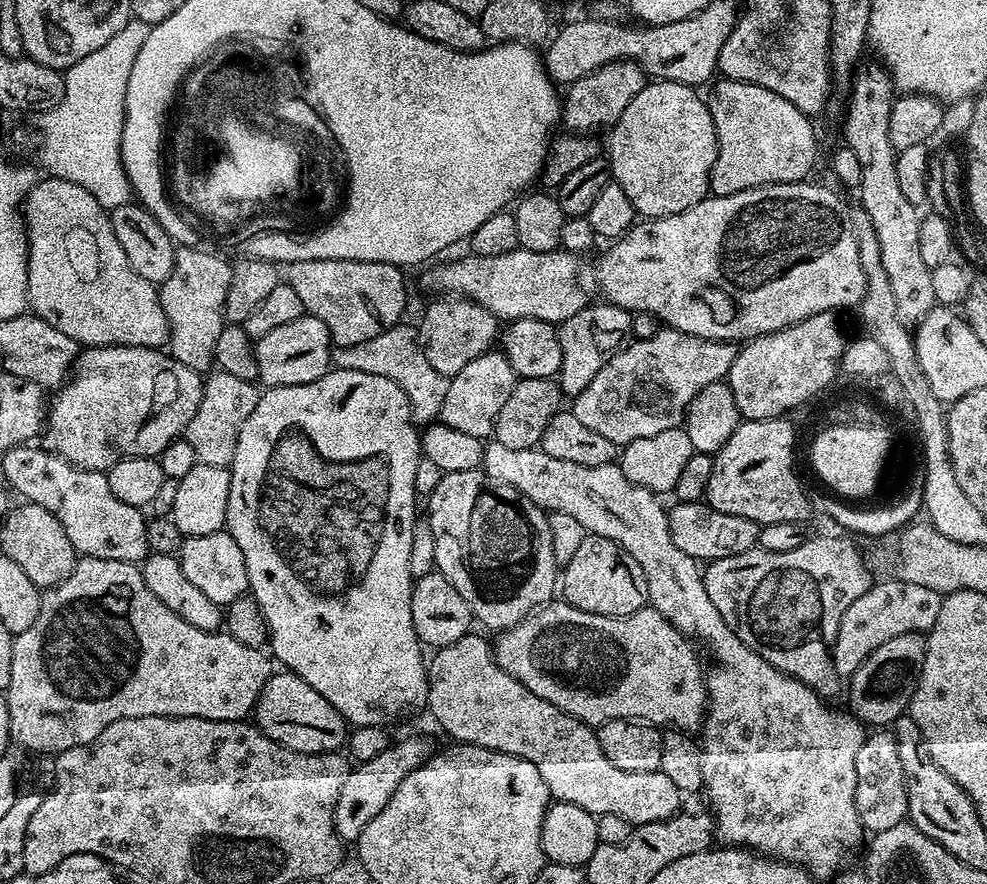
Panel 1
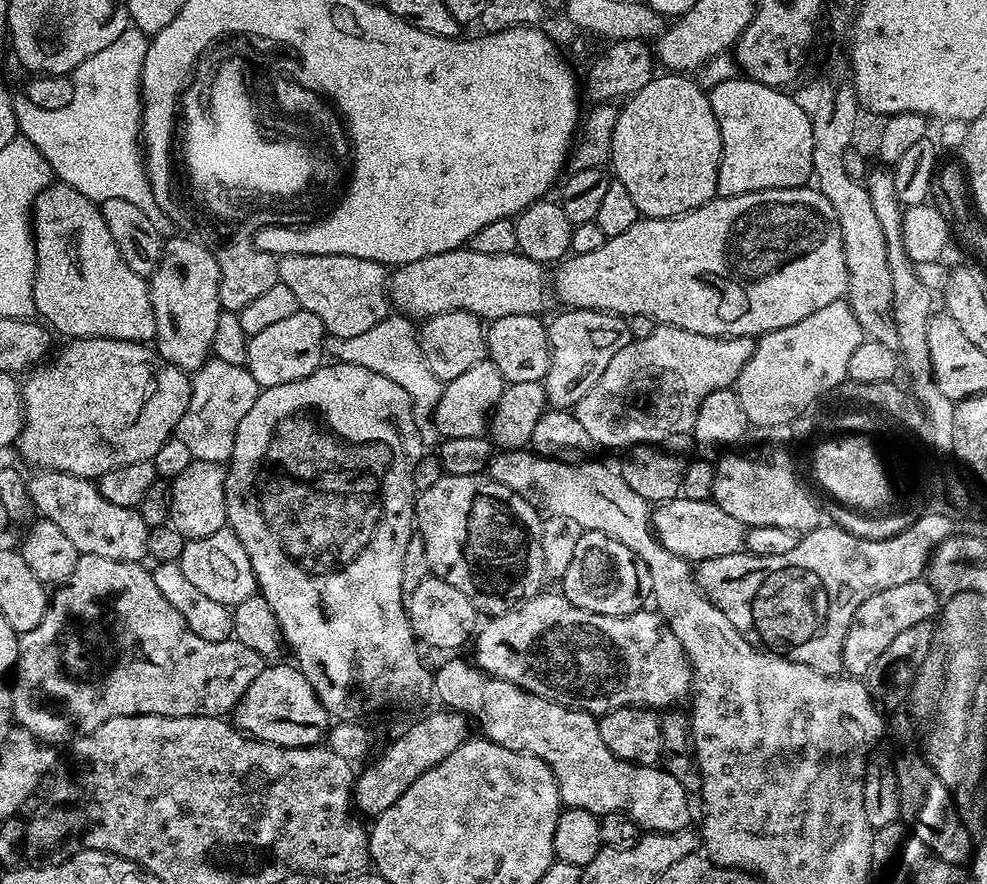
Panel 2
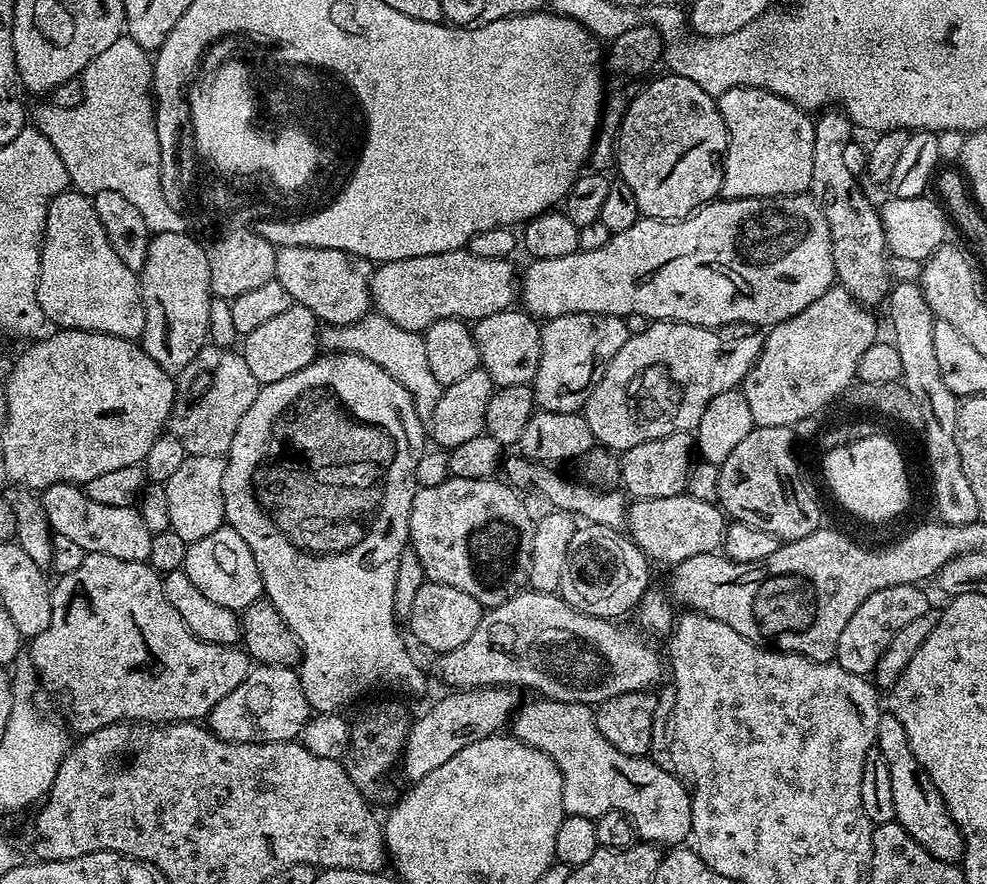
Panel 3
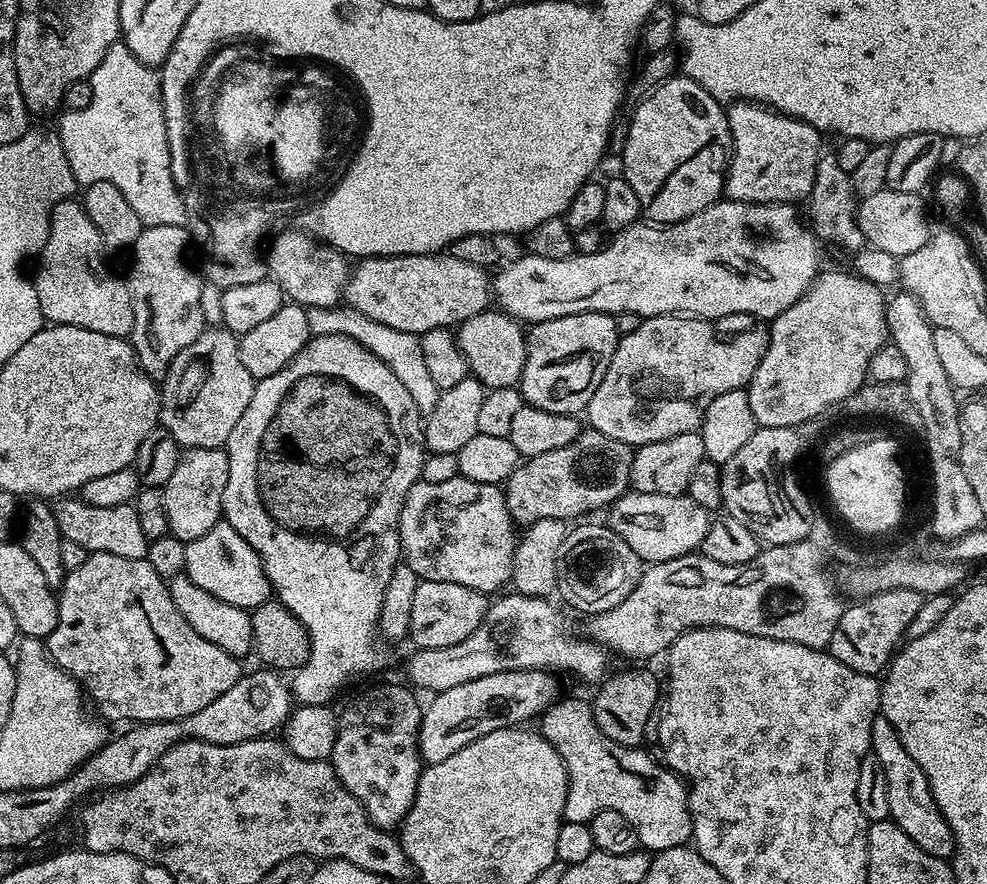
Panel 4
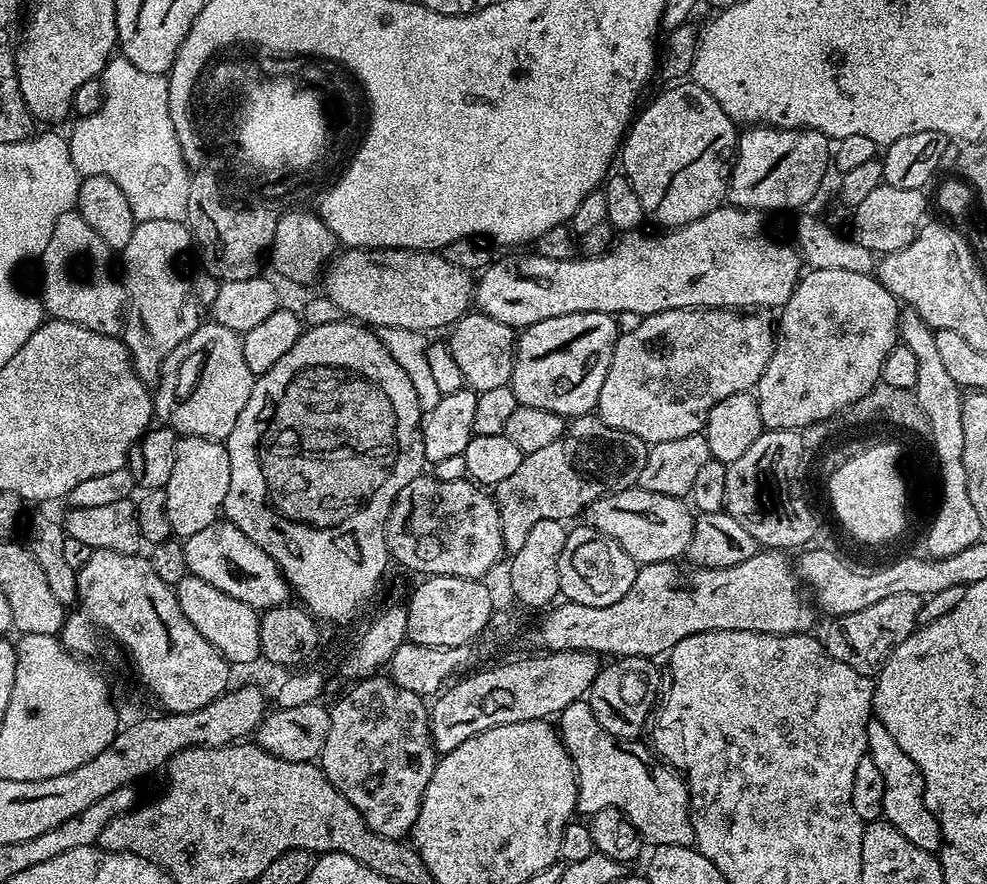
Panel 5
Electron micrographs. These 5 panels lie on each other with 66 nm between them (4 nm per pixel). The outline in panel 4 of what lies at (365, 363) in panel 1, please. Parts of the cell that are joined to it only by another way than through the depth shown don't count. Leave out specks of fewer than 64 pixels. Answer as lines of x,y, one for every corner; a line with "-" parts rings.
314,306
308,309
308,321
313,336
329,336
330,334
349,336
354,338
354,342
366,346
371,352
377,354
396,352
390,356
391,366
406,386
406,390
410,390
410,398
414,398
414,406
418,406
421,417
427,418
434,410
442,390
438,386
434,386
434,378
430,378
430,374
426,371
426,361
422,359
420,336
417,333
394,330
394,326
382,326
382,322
374,322
370,318
366,318
366,314
347,306
335,308

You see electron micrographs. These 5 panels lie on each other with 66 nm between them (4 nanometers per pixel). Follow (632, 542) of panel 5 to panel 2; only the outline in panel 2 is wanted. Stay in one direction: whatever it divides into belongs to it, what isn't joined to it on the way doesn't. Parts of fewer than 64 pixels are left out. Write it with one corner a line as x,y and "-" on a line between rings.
677,498
655,505
652,508
652,531
662,546
670,550
670,554
678,554
689,562
722,558
741,551
746,544
746,525
726,514
726,510
719,508
712,500
690,502

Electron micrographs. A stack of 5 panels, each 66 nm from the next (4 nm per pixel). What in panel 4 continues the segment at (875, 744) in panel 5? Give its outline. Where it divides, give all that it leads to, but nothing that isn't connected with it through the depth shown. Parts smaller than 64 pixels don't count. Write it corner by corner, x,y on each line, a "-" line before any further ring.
876,715
874,726
870,730
871,755
882,762
882,771
886,774
886,791
890,797
890,819
908,835
914,843
922,846
926,854
948,860
956,849
954,834
946,822
946,818
938,810
932,797
930,782
926,774
922,774
922,766
906,754
906,746
902,746
902,738
898,738
898,730
886,722
886,718

